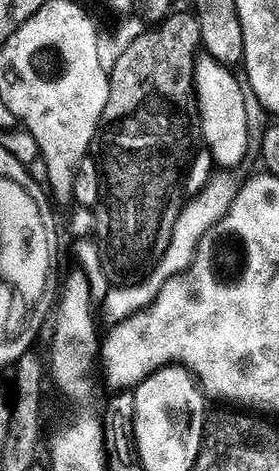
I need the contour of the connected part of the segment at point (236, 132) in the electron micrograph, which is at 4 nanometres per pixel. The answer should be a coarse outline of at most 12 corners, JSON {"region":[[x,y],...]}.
{"region":[[211,55],[195,66],[200,135],[223,170],[251,142],[247,92]]}

